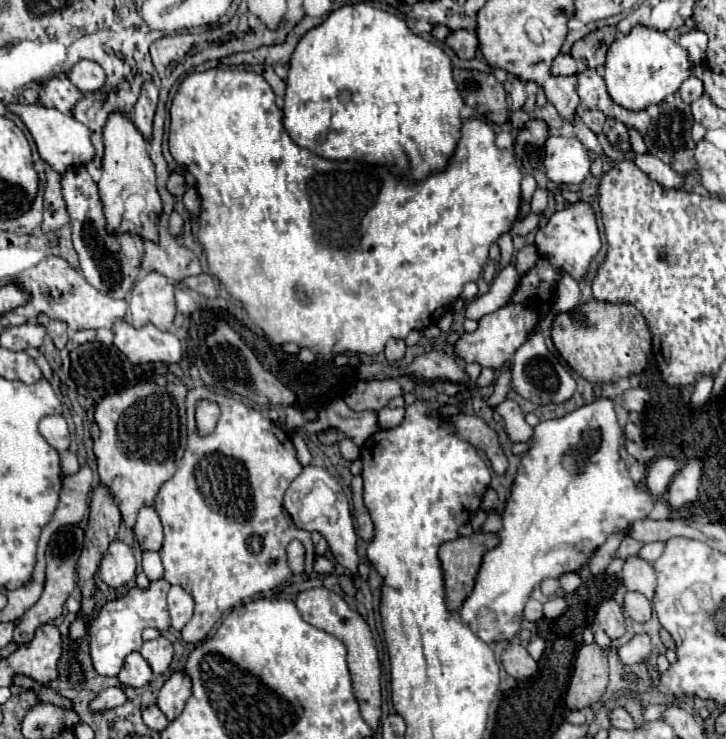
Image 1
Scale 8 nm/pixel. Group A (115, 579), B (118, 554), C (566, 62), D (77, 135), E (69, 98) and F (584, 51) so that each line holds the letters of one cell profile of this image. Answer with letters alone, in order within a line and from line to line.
A B
C
D
E
F

